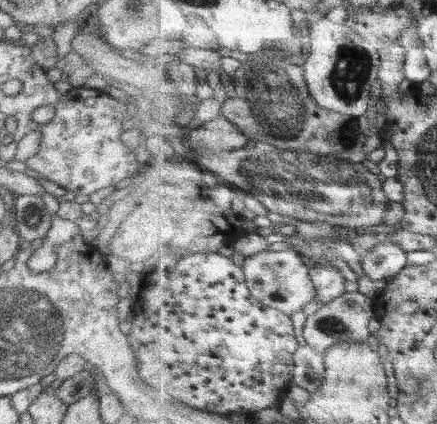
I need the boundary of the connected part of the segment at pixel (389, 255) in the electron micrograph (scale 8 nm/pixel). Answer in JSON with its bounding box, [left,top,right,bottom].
[362,241,408,281]

